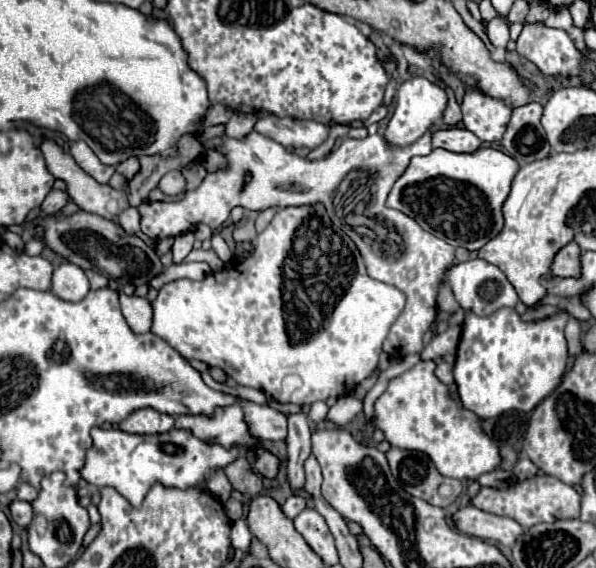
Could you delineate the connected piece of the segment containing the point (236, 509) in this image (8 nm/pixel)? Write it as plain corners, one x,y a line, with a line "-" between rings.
229,498
229,500
225,502
225,512
227,512
227,516
235,522
235,520
239,520
239,518
243,516
243,506
241,506
241,502
237,502
235,498

